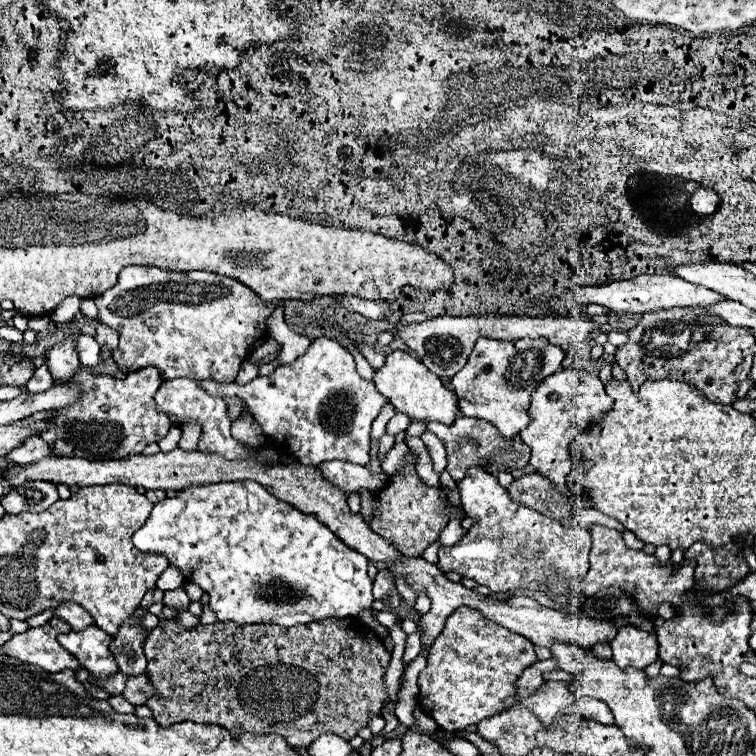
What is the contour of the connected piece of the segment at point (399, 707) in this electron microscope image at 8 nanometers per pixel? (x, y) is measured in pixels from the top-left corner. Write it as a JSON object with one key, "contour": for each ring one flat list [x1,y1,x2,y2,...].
{"contour":[[422,652,414,662,410,662,410,664,406,666,400,700,398,700,398,704,396,704,396,716,398,716,398,720,400,720,408,730,414,730,414,732,422,732,422,730,416,726,416,718,412,716,410,710,418,704,418,674,426,668,426,656,428,656,428,652]]}

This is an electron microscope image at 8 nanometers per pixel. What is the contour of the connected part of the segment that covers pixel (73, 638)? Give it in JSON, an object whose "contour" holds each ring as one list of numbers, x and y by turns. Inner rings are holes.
{"contour":[[98,626,84,628,80,632,60,634,58,642,78,658,78,662,96,676,110,676,118,672,118,666,108,650,108,644,112,642,112,636,108,636]]}

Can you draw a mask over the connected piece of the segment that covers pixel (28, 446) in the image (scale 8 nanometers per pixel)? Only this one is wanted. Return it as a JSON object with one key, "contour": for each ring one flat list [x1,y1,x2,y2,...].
{"contour":[[30,436,24,444,20,444,20,448,14,448,12,452,8,452,6,458,8,458,8,462,14,462,14,464,32,464,50,454,52,454,52,450,42,438]]}

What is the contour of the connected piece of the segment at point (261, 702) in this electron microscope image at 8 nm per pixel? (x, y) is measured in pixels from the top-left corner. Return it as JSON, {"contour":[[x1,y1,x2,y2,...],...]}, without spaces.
{"contour":[[178,618,172,620,162,620,152,632,148,632,148,638,144,642,144,652,146,652,146,676,150,684,154,686,154,696,146,700,146,706,152,710,154,720,160,726,172,726,176,722,192,720,192,722,204,722,204,724,220,724,228,728,232,734,238,732,254,732,254,734,280,734,286,738,286,742,292,748,308,748,318,736,326,732,334,732,342,736,344,740,352,740,360,728,368,726,368,720,374,716,380,716,380,710,388,702,388,692,384,686,384,674,390,664,390,652,384,648,382,638,378,638,372,628,362,624,358,618,328,618,320,622,312,622,306,626,292,626,292,628,280,628,278,624,198,624,196,628,184,628]]}

